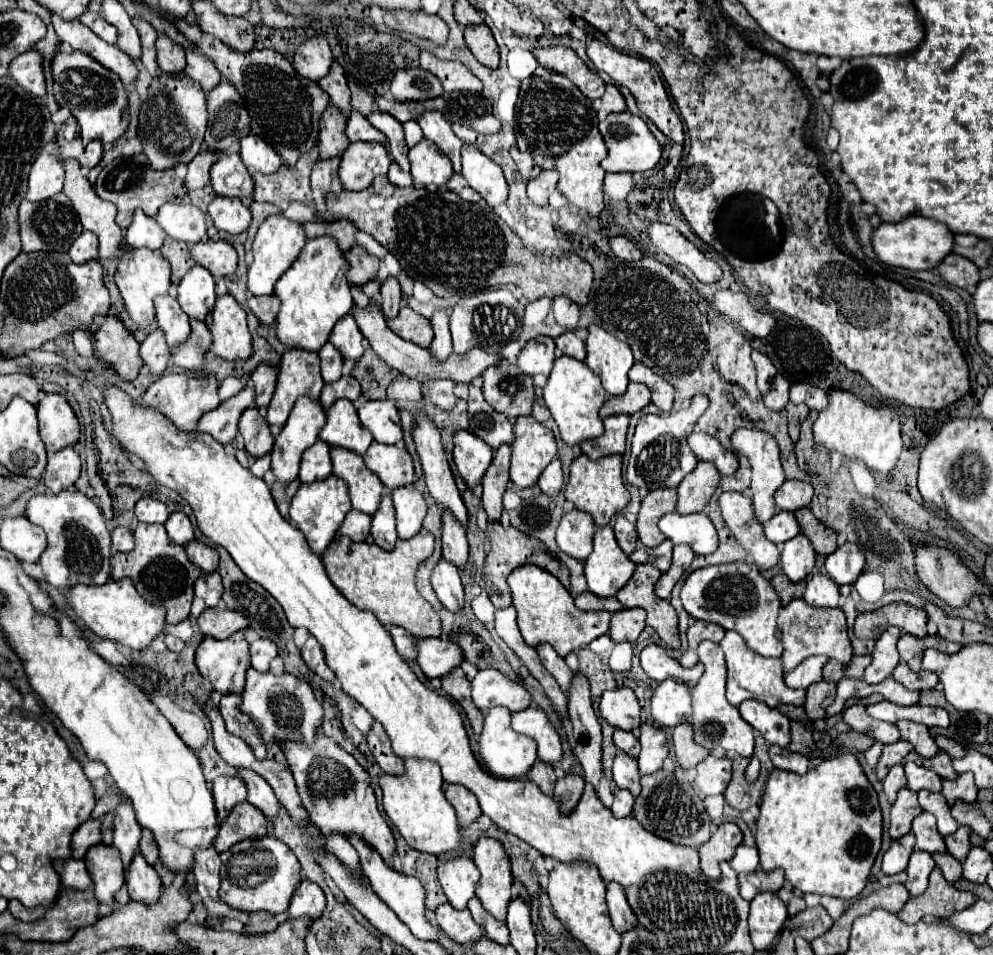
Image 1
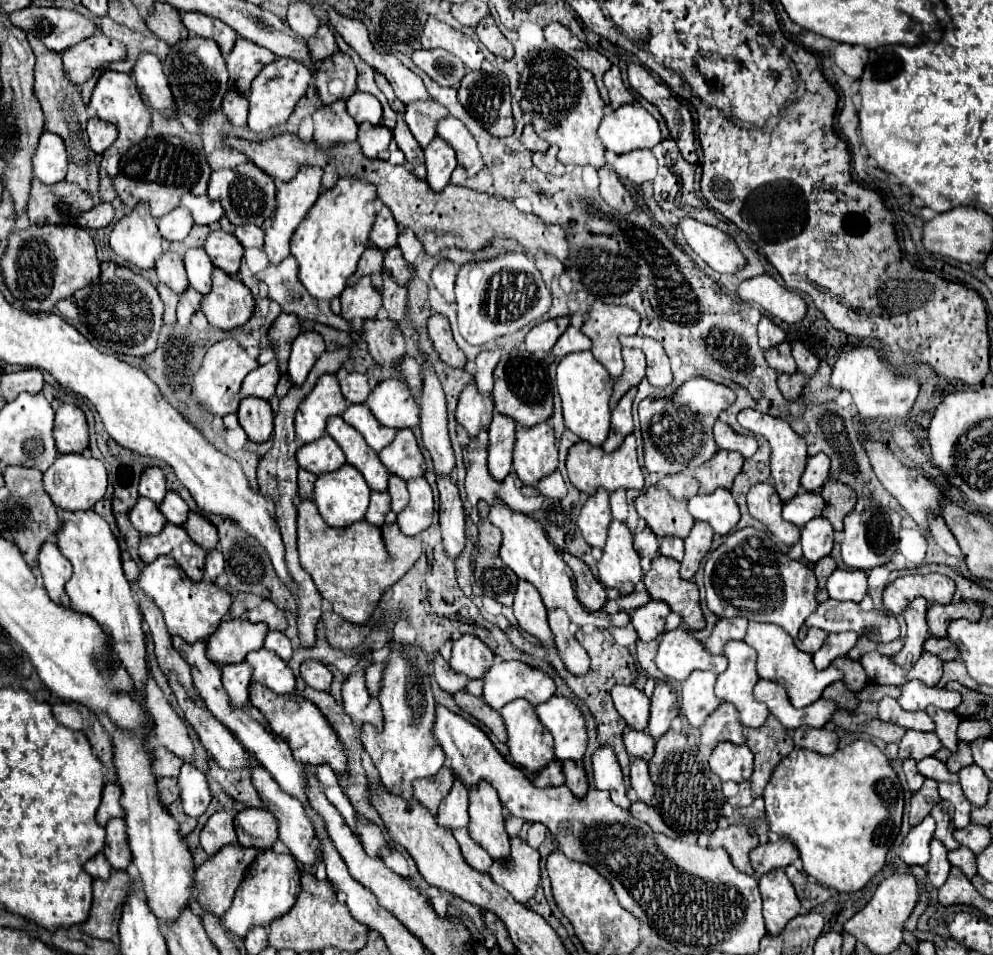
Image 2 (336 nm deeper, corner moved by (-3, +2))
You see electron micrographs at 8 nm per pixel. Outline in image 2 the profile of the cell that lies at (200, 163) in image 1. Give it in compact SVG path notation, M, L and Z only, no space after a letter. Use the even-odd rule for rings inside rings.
M228 91L222 101L222 111L232 125L244 127L248 117L248 99L236 91Z

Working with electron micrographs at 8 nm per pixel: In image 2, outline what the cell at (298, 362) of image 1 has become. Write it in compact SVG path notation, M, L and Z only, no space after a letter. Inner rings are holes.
M300 333L292 341L292 353L288 359L288 379L294 385L302 385L322 353L324 339L318 333Z

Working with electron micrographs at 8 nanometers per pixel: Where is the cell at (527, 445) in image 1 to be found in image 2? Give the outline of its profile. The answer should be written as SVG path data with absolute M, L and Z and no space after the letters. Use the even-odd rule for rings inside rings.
M550 423L516 429L514 469L524 485L536 485L542 477L556 471L558 447Z

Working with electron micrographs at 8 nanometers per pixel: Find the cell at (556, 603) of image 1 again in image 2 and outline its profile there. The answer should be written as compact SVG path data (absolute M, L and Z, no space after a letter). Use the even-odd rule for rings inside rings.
M492 505L490 507L490 521L504 535L502 547L500 547L500 559L518 575L518 579L532 583L540 591L542 601L544 601L548 611L564 609L570 617L570 623L574 623L578 627L594 625L594 627L600 627L600 629L608 629L612 625L628 625L630 617L626 613L608 615L604 611L590 611L576 599L572 569L562 561L558 549L548 541L542 525L538 521L534 521L532 517L522 515L522 513L514 513L506 505Z

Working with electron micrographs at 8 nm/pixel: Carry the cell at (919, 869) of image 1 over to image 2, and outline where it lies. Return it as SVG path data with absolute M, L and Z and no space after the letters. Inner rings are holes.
M932 839L930 843L930 863L926 865L926 873L928 873L928 883L932 887L942 887L946 877L948 877L948 871L950 871L950 863L946 859L946 853L948 849L938 841L938 839Z

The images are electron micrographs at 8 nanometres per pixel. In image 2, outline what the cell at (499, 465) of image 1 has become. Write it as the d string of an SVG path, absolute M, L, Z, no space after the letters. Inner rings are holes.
M494 411L494 419L488 427L490 433L490 445L488 445L487 466L490 475L502 483L504 477L512 469L512 449L514 449L514 419L500 415Z

